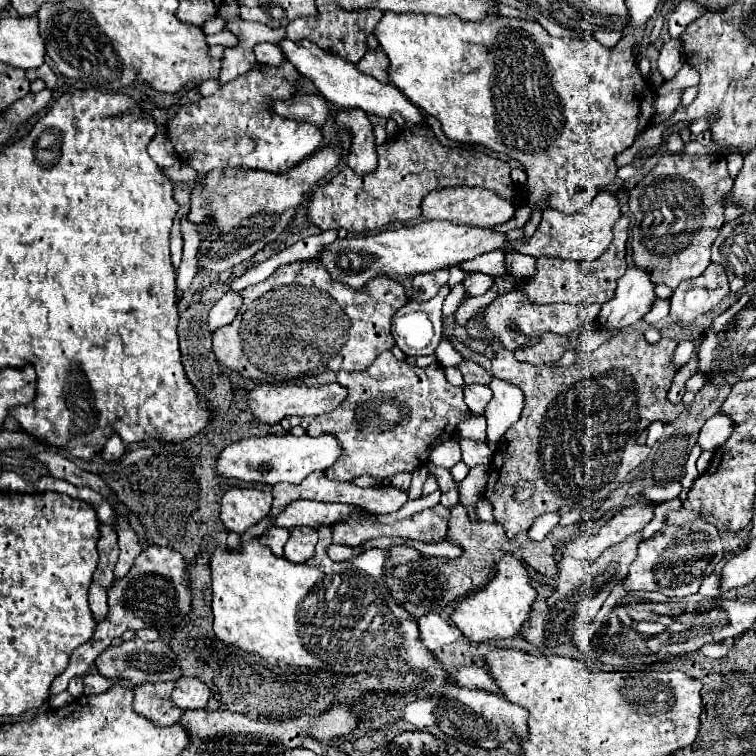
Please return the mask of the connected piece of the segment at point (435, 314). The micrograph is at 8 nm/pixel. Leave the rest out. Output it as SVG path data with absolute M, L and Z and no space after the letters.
M443 286L443 288L437 292L437 296L431 298L429 302L415 302L415 300L411 300L409 304L405 304L403 308L397 310L395 320L401 318L401 316L405 316L405 314L409 314L409 312L421 310L421 312L425 312L425 314L429 316L429 320L433 322L433 338L431 338L431 342L429 342L421 352L415 352L415 350L409 352L409 350L405 350L407 356L429 356L429 354L435 352L437 344L441 342L441 306L443 306L443 300L445 300L445 296L449 294L449 290L451 290L449 286Z

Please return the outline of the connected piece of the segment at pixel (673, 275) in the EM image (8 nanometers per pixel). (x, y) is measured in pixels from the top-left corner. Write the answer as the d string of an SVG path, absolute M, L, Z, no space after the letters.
M673 156L661 158L659 164L641 178L629 192L629 210L635 216L631 230L633 262L637 268L651 274L653 284L667 284L677 288L679 282L703 274L711 262L711 246L719 234L719 228L725 224L725 208L721 198L731 190L733 178L727 172L725 156Z

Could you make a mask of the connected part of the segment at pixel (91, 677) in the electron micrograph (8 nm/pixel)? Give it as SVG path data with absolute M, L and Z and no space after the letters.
M87 674L83 678L83 684L85 684L85 696L91 696L91 694L101 694L103 690L111 688L115 684L115 680L103 678L101 674Z

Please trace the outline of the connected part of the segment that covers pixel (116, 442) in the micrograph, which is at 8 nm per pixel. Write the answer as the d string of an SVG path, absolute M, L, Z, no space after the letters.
M111 434L111 438L107 440L101 456L103 456L107 462L117 462L117 460L123 456L123 452L125 452L125 446L123 446L121 438L119 438L117 434Z

